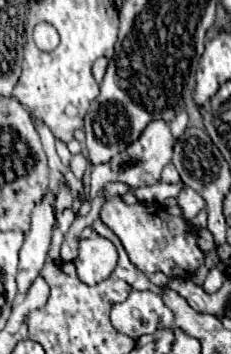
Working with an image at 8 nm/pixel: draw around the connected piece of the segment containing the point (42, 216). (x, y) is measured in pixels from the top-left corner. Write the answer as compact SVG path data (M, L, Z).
M48 193L32 211L32 223L30 223L30 231L26 233L24 245L20 249L20 263L18 263L18 275L16 275L20 295L28 291L28 287L40 275L46 263L50 237L56 223L52 203L54 203L54 193Z

